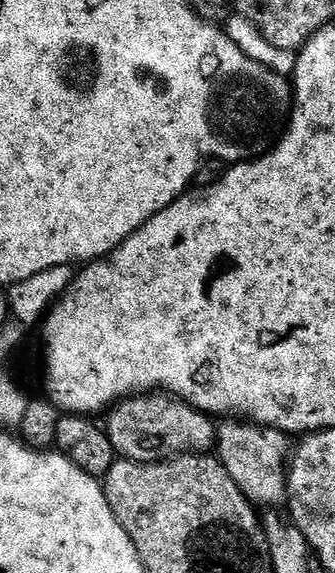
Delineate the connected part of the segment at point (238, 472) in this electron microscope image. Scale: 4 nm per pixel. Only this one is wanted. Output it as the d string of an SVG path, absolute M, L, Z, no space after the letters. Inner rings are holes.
M227 418L218 423L215 430L215 452L220 463L227 470L235 484L250 499L261 504L282 504L288 495L286 469L279 464L278 453L287 436L273 428L262 428L237 418Z

